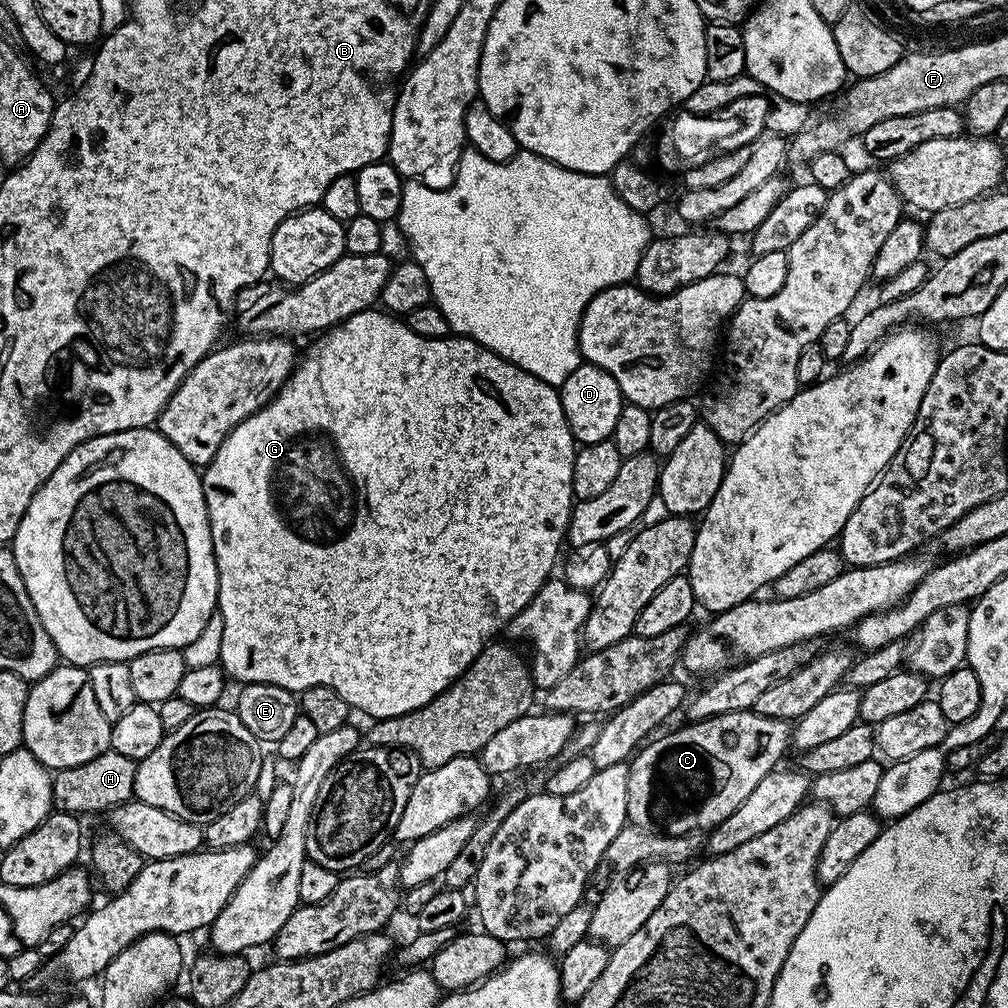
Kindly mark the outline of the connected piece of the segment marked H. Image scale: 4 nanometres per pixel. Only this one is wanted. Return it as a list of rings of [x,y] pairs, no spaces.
[[[106,751],[90,762],[59,769],[52,777],[52,807],[58,812],[101,812],[107,814],[119,804],[127,804],[136,795],[134,778],[137,761],[126,758],[126,754]]]

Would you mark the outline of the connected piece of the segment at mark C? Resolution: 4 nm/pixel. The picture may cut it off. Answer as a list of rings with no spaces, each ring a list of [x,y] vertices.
[[[755,710],[731,712],[730,714],[715,716],[709,720],[688,722],[685,725],[685,728],[676,728],[673,732],[666,733],[665,736],[657,735],[655,738],[649,739],[631,757],[628,764],[628,824],[631,827],[641,828],[647,832],[661,832],[663,836],[687,836],[690,832],[704,834],[717,828],[723,820],[730,818],[730,814],[734,814],[734,810],[738,810],[738,806],[742,806],[742,802],[746,802],[746,798],[754,791],[754,786],[758,786],[758,782],[762,782],[762,778],[766,778],[769,772],[779,765],[776,763],[783,758],[784,751],[789,751],[792,743],[793,725],[789,721],[771,720],[765,716],[760,716]]]

